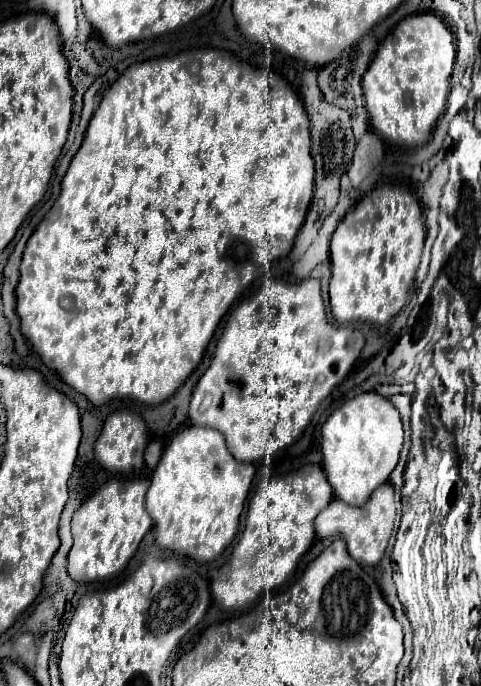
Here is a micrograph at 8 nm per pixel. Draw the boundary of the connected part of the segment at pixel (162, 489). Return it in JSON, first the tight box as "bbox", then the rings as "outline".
{"bbox":[146,427,254,563],"outline":[[[188,427],[172,437],[146,495],[160,549],[186,555],[198,563],[214,561],[236,537],[240,513],[254,477],[252,463],[238,463],[226,449],[224,435],[212,427]]]}

